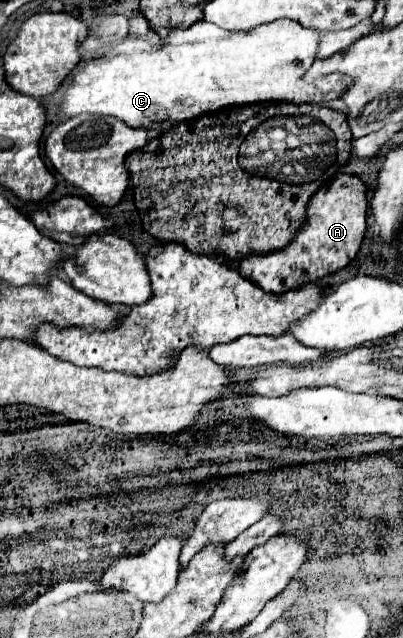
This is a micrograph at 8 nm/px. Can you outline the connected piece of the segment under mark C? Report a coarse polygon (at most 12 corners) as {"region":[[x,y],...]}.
{"region":[[197,22],[75,68],[59,114],[175,124],[337,100],[319,30]]}

